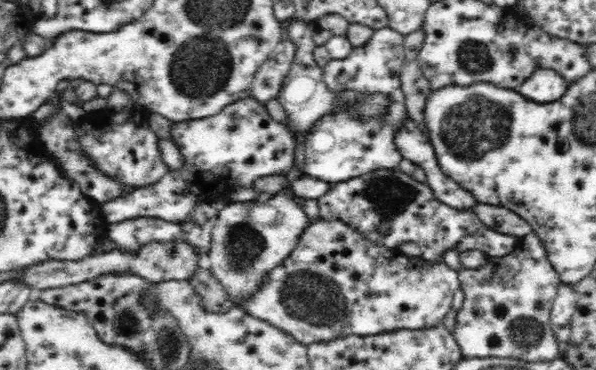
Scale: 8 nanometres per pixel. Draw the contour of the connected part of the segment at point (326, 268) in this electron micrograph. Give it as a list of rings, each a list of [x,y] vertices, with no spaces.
[[[318,218],[310,223],[308,231],[306,231],[306,237],[302,237],[302,245],[297,245],[290,257],[286,259],[286,269],[274,268],[274,277],[270,277],[270,285],[266,285],[266,289],[262,289],[262,293],[258,293],[258,297],[254,297],[254,305],[250,305],[250,309],[243,310],[254,317],[269,321],[274,325],[274,328],[283,330],[300,343],[309,346],[313,343],[346,337],[346,335],[376,336],[378,333],[394,332],[400,329],[432,329],[436,327],[435,325],[442,324],[446,313],[452,309],[452,297],[454,297],[454,291],[458,288],[460,288],[458,272],[450,269],[450,266],[446,265],[444,261],[432,262],[423,255],[410,258],[408,255],[402,254],[399,248],[388,249],[377,242],[367,240],[360,232],[354,231],[348,224],[344,224],[340,220]]]

